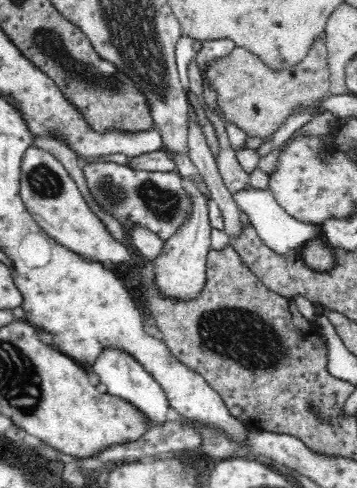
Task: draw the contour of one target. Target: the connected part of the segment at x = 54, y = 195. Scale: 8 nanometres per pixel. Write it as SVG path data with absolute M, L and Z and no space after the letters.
M36 146L24 152L20 166L20 197L27 211L45 232L61 246L83 258L96 262L120 264L130 259L131 251L116 240L102 223L102 220L86 206L76 182L68 175L66 168L52 154Z

